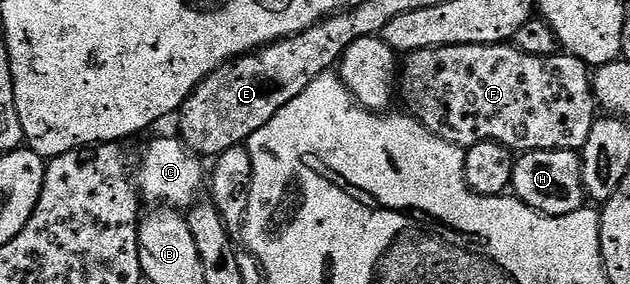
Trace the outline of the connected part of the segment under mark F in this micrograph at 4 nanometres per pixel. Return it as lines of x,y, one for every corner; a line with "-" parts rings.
497,42
494,46
487,44
455,44
443,48
423,48
412,50
410,54
404,55
399,66
399,98
405,101
404,109
408,111
417,121
423,123
435,136
439,136
455,145
468,148
480,142
498,142
514,152
526,150
576,150
582,151
587,144
587,138
591,135
591,128
599,114
596,98
593,96
593,80
590,67
583,60
579,60
568,52
558,52
551,56
531,56
523,52
519,47

